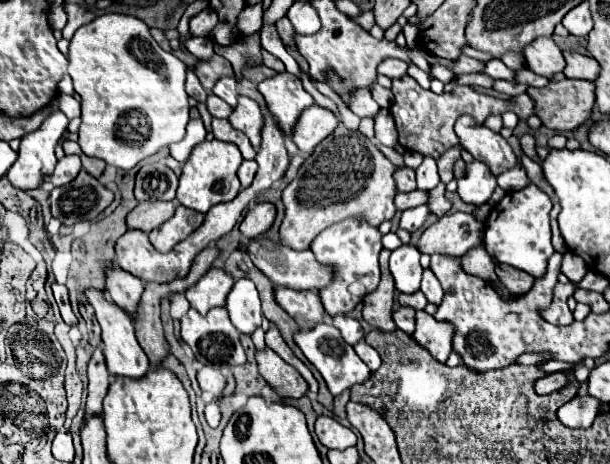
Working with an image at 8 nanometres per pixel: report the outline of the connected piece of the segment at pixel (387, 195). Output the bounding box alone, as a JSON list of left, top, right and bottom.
[281,122,397,250]

